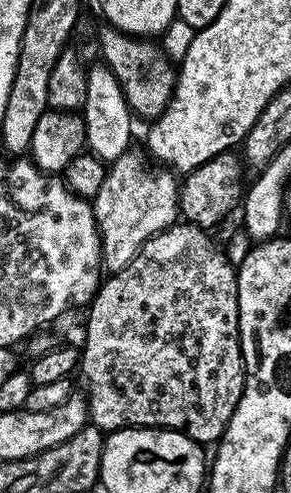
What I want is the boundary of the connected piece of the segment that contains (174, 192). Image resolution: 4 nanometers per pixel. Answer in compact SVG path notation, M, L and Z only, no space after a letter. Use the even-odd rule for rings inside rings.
M130 149L110 162L103 185L91 201L97 232L101 234L101 262L109 273L122 271L152 235L174 226L179 219L178 176L169 169L149 167L150 160L142 155Z

